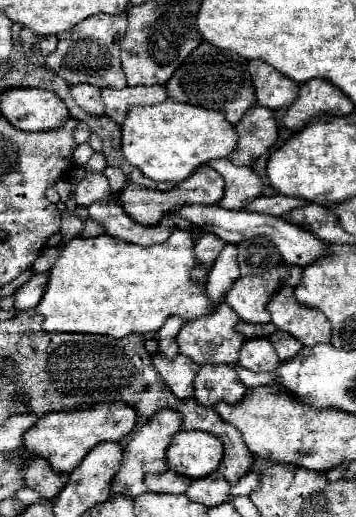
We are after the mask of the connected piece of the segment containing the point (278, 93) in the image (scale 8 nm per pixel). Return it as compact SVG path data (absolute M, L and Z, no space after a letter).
M250 60L248 70L256 88L258 104L270 110L278 110L290 106L294 98L298 98L298 84L286 78L282 72L274 70L270 64L262 60Z

